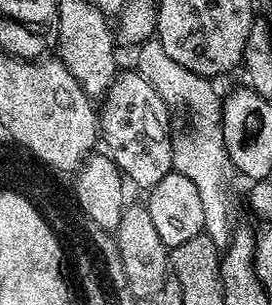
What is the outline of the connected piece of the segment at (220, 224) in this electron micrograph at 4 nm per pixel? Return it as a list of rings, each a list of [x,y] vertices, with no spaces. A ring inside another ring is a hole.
[[[157,38],[147,40],[137,49],[136,53],[138,53],[136,71],[145,80],[152,82],[152,90],[156,90],[156,94],[160,94],[160,98],[164,98],[167,108],[171,110],[182,108],[183,114],[188,116],[186,120],[186,136],[174,134],[170,137],[172,142],[172,162],[174,163],[173,171],[184,174],[184,178],[189,178],[195,184],[197,192],[200,193],[200,202],[204,202],[204,235],[212,238],[212,242],[216,242],[216,246],[220,250],[225,250],[230,247],[230,240],[234,237],[236,231],[236,223],[234,224],[234,192],[230,189],[232,169],[230,159],[226,153],[226,147],[224,146],[224,130],[222,129],[223,97],[220,92],[218,96],[217,90],[214,89],[215,81],[213,79],[193,73],[192,70],[180,66],[164,50]]]

